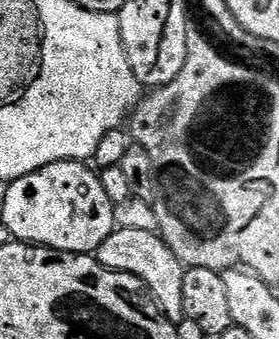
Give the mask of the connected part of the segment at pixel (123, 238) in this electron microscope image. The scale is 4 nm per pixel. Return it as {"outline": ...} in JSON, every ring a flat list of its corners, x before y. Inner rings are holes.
{"outline":[[114,227,113,232,107,234,107,238,103,238,103,242,98,246,95,259,107,270,126,272,142,280,149,289,149,295,156,300,169,320,180,322,186,317,183,306,183,274,186,267,156,231]]}

